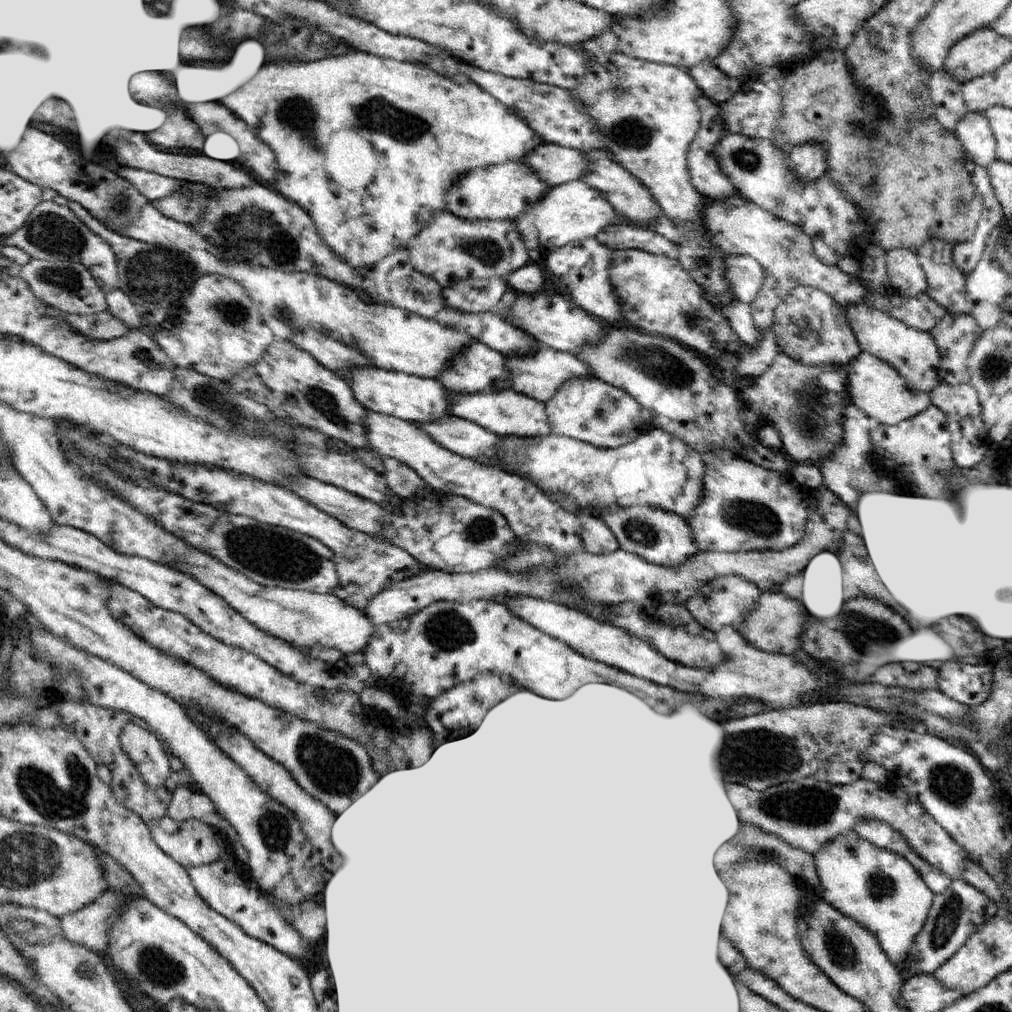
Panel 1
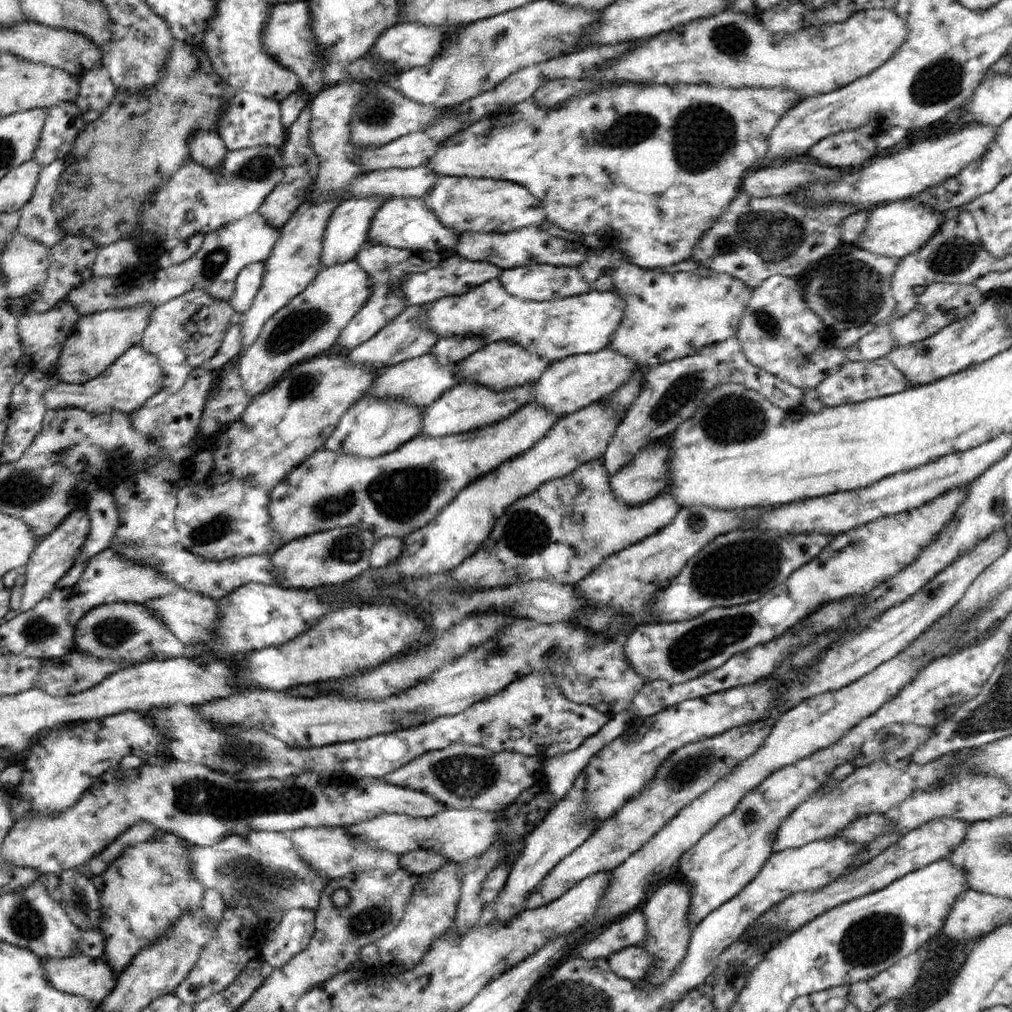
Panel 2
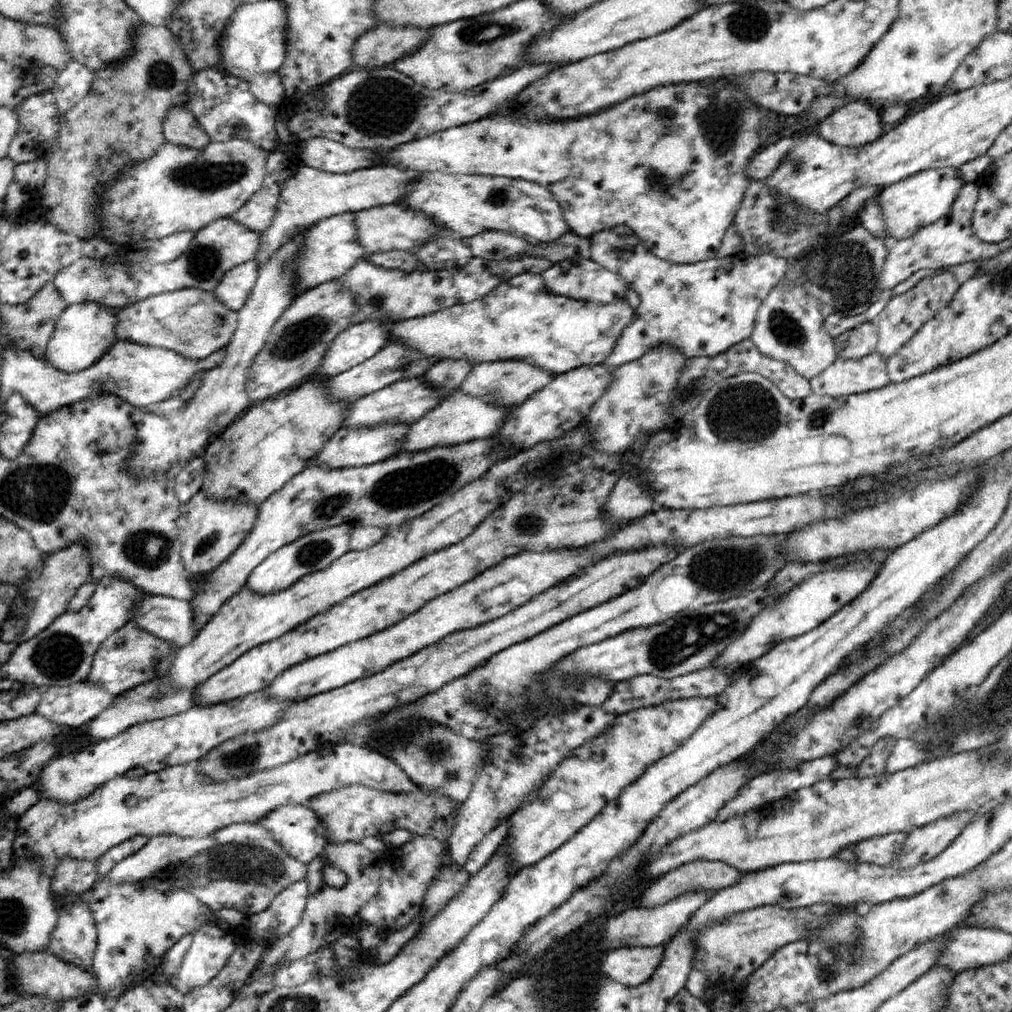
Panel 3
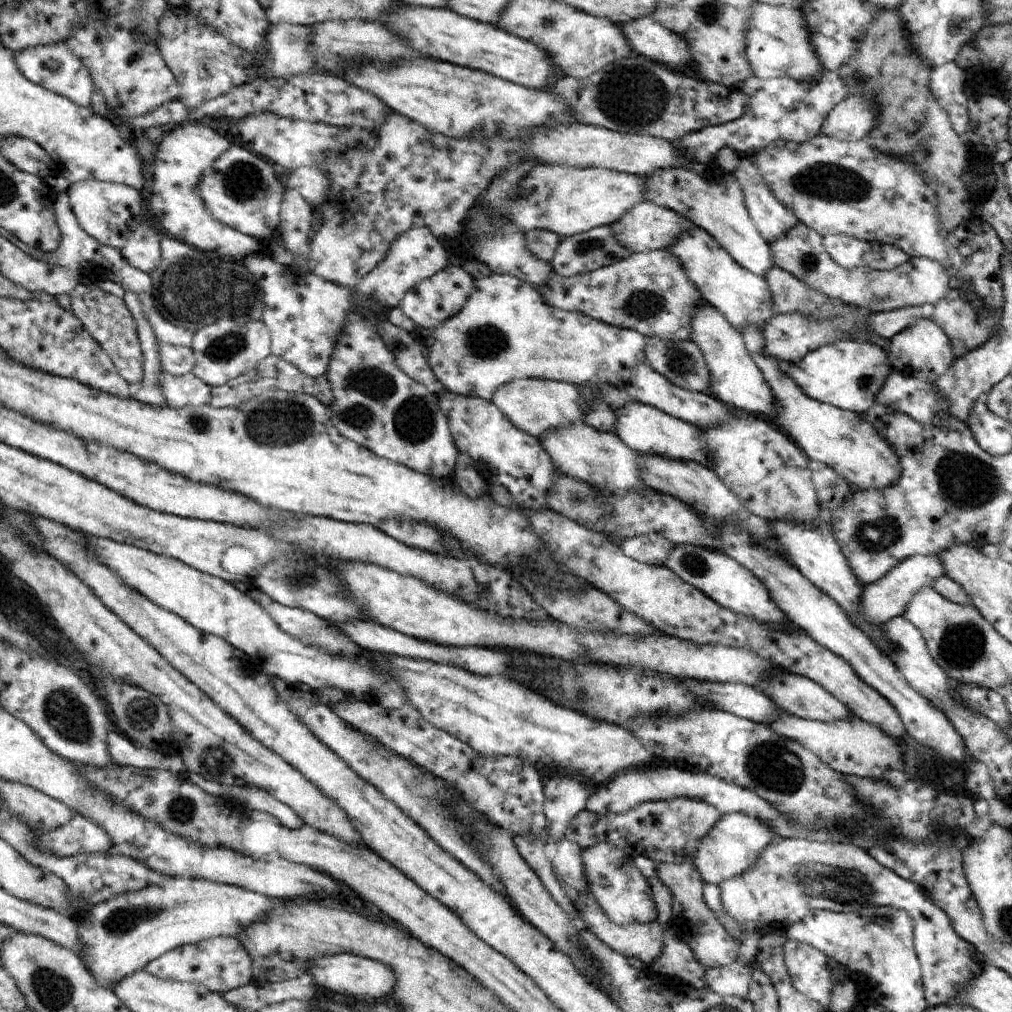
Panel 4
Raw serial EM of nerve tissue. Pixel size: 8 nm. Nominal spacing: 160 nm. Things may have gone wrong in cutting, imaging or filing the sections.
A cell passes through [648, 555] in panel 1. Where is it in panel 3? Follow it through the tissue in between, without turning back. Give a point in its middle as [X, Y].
[320, 550]

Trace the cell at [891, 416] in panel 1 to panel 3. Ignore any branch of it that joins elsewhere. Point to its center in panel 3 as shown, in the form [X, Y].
[145, 376]

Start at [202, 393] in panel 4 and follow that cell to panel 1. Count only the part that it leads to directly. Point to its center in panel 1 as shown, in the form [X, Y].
[4, 306]

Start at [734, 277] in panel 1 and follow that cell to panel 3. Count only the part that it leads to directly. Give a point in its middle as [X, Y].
[235, 289]

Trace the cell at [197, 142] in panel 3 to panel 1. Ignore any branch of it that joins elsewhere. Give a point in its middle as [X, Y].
[808, 163]

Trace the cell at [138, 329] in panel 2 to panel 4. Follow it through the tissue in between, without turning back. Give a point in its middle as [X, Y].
[922, 351]

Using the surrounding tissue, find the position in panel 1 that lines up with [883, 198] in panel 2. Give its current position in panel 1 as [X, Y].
[138, 185]

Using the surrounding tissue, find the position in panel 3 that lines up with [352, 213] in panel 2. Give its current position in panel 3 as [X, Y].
[362, 213]

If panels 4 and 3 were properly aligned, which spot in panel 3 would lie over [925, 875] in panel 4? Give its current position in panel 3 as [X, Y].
[87, 864]

